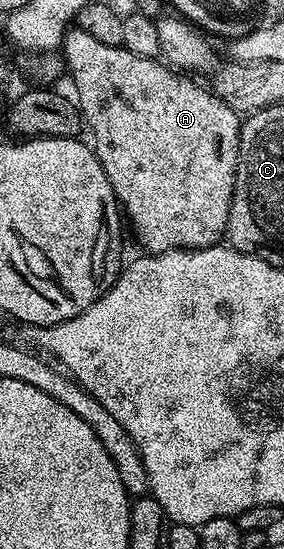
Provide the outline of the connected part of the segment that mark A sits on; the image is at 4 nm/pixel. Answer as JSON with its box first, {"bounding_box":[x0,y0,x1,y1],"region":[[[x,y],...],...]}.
{"bounding_box":[61,28,241,254],"region":[[[78,28],[68,29],[64,34],[61,58],[75,81],[79,113],[89,134],[91,130],[95,155],[144,251],[164,254],[170,250],[204,250],[220,245],[227,233],[237,172],[241,125],[237,111],[207,86],[190,82],[187,79],[190,77],[180,76],[162,61],[137,56],[122,45],[101,44],[89,32]]]}

